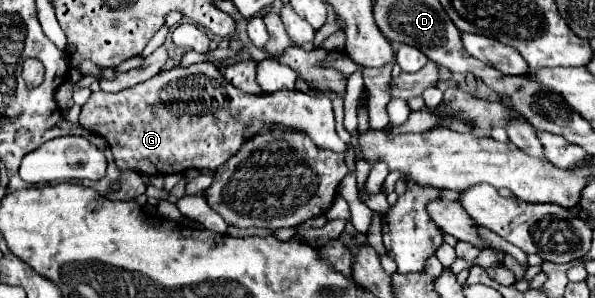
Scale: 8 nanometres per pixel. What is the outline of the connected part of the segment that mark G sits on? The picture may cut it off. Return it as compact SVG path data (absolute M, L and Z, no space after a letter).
M212 61L176 67L174 71L160 71L152 79L120 93L92 93L82 105L80 125L108 141L118 169L140 171L140 175L172 175L198 167L216 171L246 139L276 125L304 129L322 149L348 151L348 143L334 129L332 103L320 93L244 93L232 87Z

